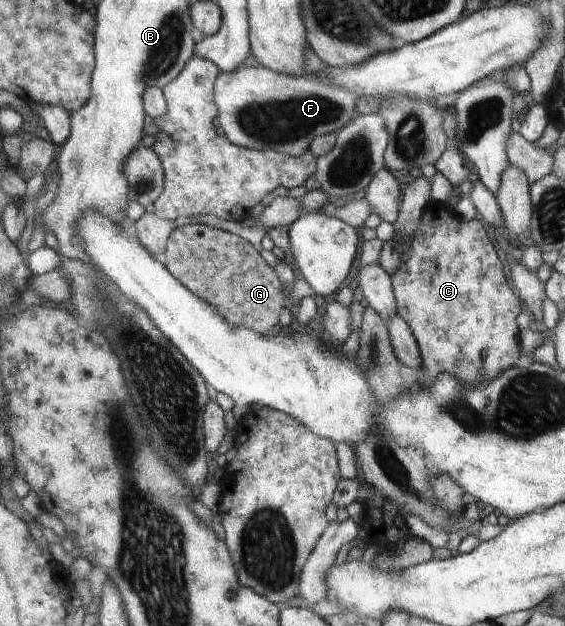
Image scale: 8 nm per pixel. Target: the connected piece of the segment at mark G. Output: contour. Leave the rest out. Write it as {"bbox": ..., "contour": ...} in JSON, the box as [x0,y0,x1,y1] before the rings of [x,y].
{"bbox":[158,224,288,335],"contour":[[[186,224],[176,228],[158,260],[170,273],[204,301],[220,307],[232,325],[246,325],[262,335],[278,329],[280,313],[288,302],[284,285],[269,262],[256,247],[237,235],[203,224]]]}

